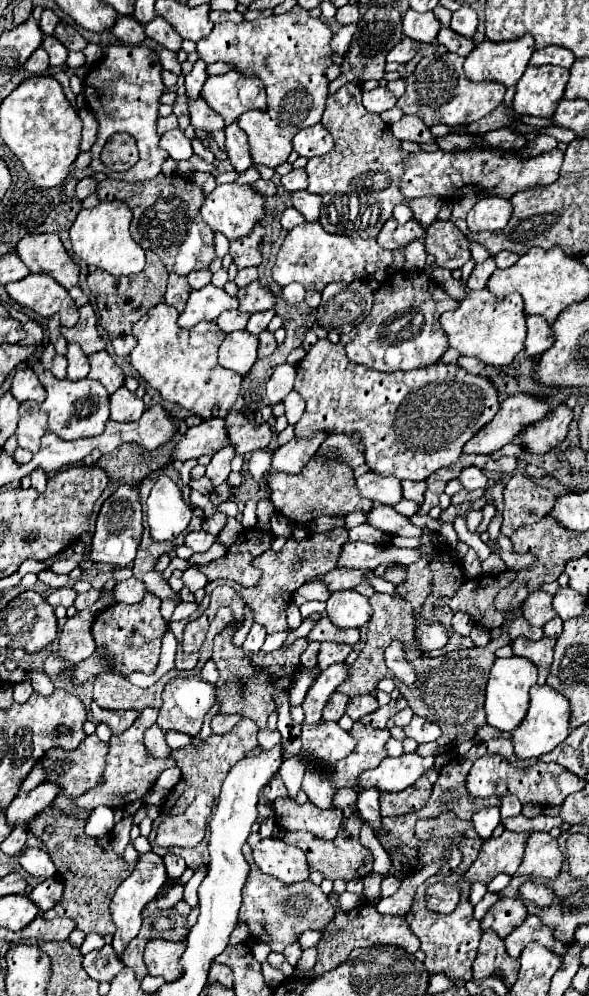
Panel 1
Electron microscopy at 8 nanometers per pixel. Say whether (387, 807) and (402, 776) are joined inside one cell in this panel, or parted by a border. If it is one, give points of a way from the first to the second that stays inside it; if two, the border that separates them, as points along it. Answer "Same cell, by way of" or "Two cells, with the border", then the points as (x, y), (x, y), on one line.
Two cells, with the border (380, 791), (392, 793), (403, 791), (405, 788), (409, 788), (409, 786), (414, 786), (414, 783), (418, 782), (419, 778), (426, 775)

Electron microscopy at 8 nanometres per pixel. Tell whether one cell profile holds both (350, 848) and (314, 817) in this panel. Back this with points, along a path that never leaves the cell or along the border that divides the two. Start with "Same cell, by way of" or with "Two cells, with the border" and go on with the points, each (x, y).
Two cells, with the border (288, 832), (310, 832), (317, 836), (317, 838), (331, 841), (337, 837), (344, 821)

